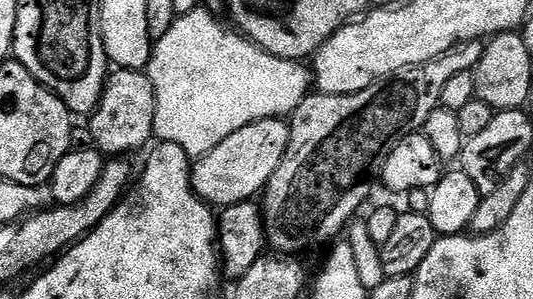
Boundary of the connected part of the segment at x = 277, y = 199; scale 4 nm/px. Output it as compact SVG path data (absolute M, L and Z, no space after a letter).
M479 41L464 43L456 47L455 50L447 52L441 58L433 60L431 63L422 63L419 67L412 67L390 79L369 85L369 89L365 89L364 91L358 91L352 95L321 95L312 93L303 99L301 105L289 119L291 136L289 137L289 145L285 149L285 157L281 157L281 165L277 165L277 173L273 173L273 177L268 181L261 195L263 227L267 231L266 242L269 244L270 250L272 247L275 250L272 252L278 253L280 256L295 257L300 254L298 251L307 251L310 247L321 246L322 243L334 244L340 238L338 235L343 230L343 234L348 230L349 224L352 222L350 219L362 209L363 202L370 197L371 182L374 179L376 182L380 178L385 157L389 157L389 153L391 152L391 144L401 141L406 135L422 132L425 121L429 121L429 113L433 113L436 107L439 106L441 89L445 89L445 81L449 81L449 77L455 76L456 73L474 72L475 67L479 64L483 56L483 48L484 44Z

